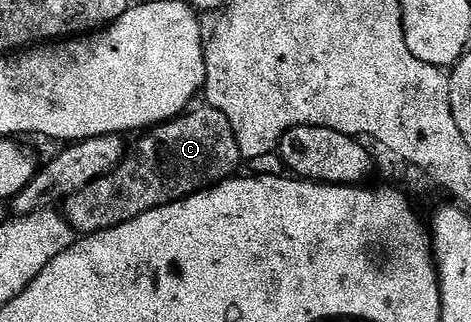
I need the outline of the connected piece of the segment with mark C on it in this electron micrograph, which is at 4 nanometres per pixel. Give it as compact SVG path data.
M208 105L192 111L142 134L111 174L87 185L63 204L63 217L74 232L88 237L130 223L143 213L178 203L238 174L237 166L242 166L243 160L227 117Z

